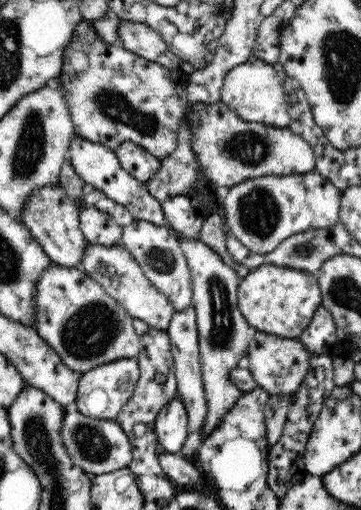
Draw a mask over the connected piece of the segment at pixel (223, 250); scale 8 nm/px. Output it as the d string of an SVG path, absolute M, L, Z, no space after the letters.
M221 211L213 213L205 219L201 229L201 241L209 246L212 251L219 255L220 261L225 263L227 267L233 269L235 274L241 279L249 274L251 270L245 268L241 264L237 264L231 255L228 255L227 246L225 245L227 229L224 217Z

